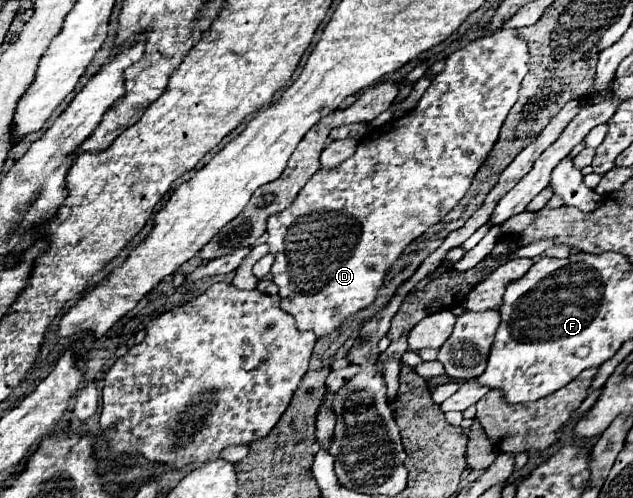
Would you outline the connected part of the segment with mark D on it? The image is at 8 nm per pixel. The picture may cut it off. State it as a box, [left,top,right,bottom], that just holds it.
[267,29,529,337]

